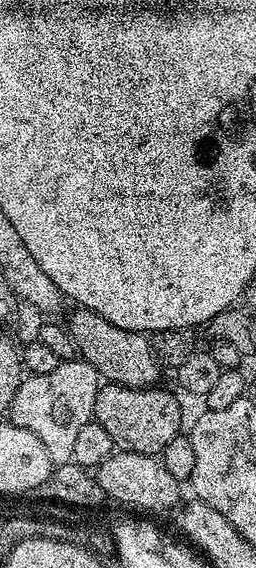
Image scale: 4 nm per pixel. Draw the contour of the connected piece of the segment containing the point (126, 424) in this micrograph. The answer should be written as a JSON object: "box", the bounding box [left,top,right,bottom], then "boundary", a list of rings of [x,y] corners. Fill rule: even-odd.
{"box":[94,383,183,456],"boundary":[[[103,383],[96,394],[94,420],[111,436],[115,449],[145,456],[158,456],[183,431],[182,408],[178,400],[162,386],[129,388]]]}

